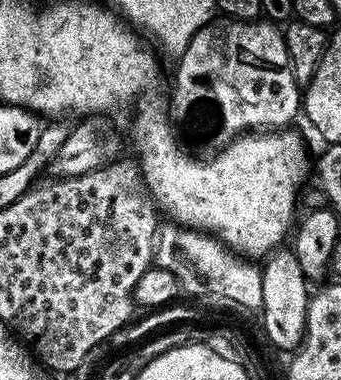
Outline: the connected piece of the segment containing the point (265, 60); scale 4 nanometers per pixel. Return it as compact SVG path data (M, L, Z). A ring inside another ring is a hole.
M214 19L212 21L208 21L200 31L197 32L195 35L195 39L191 39L191 43L187 47L187 51L183 54L183 56L179 59L179 64L181 65L177 69L177 78L173 81L173 101L171 97L171 121L174 126L179 127L181 125L180 132L182 134L185 133L194 133L197 137L202 137L203 140L206 141L207 144L210 145L210 150L213 151L220 151L225 148L226 145L229 144L229 142L234 141L237 137L241 136L243 133L247 133L250 131L273 131L276 130L278 127L289 127L294 124L293 120L296 119L296 117L299 117L299 110L302 108L303 105L303 93L302 90L299 88L297 80L295 79L295 75L291 71L291 63L289 62L289 56L287 55L287 47L285 46L285 34L282 32L280 28L274 22L266 21L264 19L258 19L256 21L231 21L228 19Z

